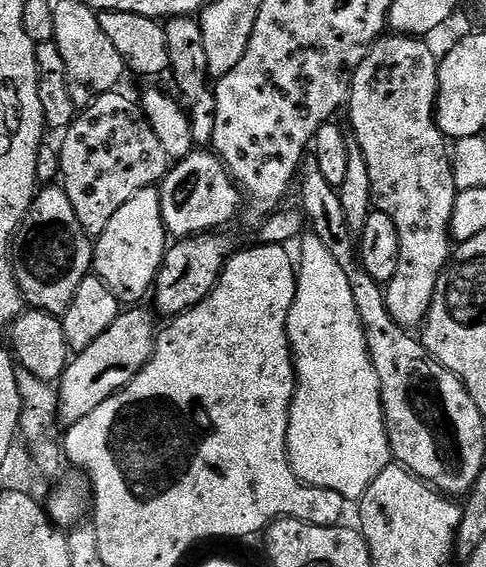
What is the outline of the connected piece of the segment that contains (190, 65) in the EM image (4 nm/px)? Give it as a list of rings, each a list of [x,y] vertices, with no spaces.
[[[176,16],[164,24],[168,42],[169,75],[174,75],[174,84],[182,91],[181,99],[188,109],[192,138],[195,145],[206,146],[213,141],[216,130],[216,102],[212,91],[212,77],[206,71],[206,51],[202,25],[194,16]]]

